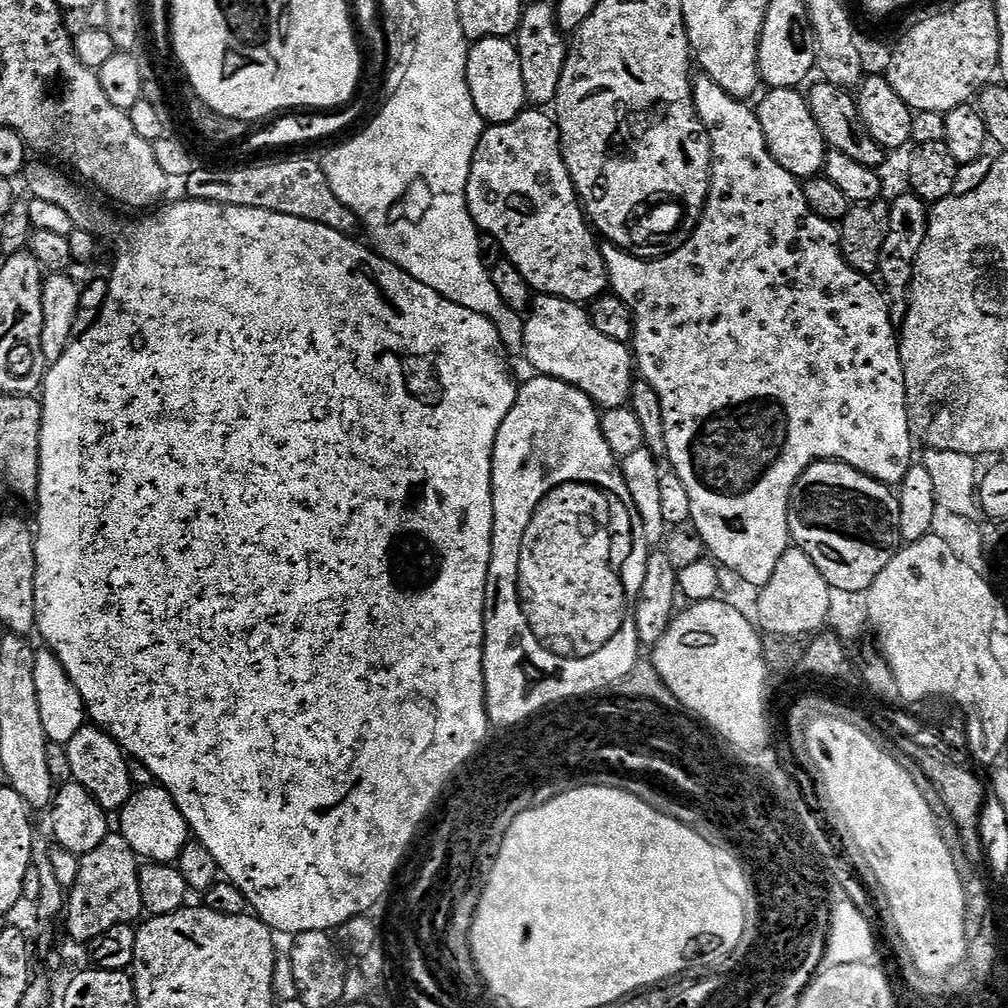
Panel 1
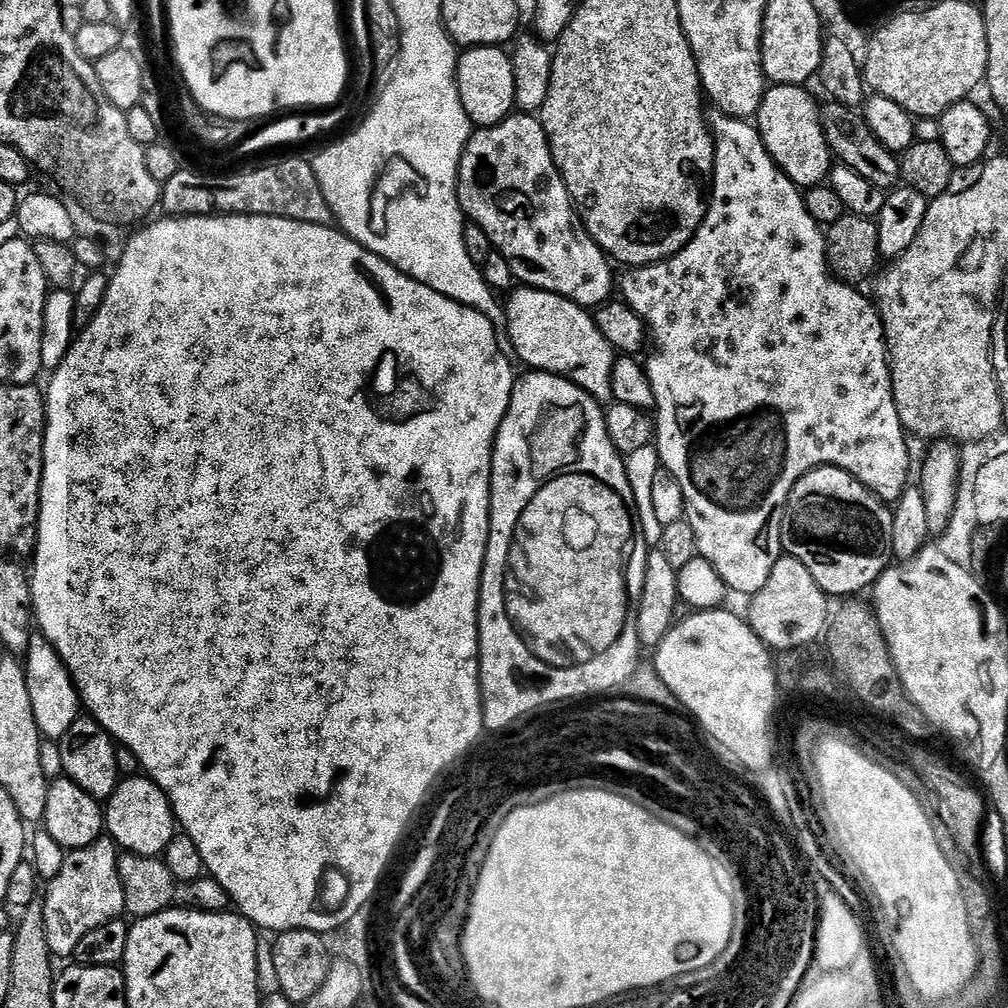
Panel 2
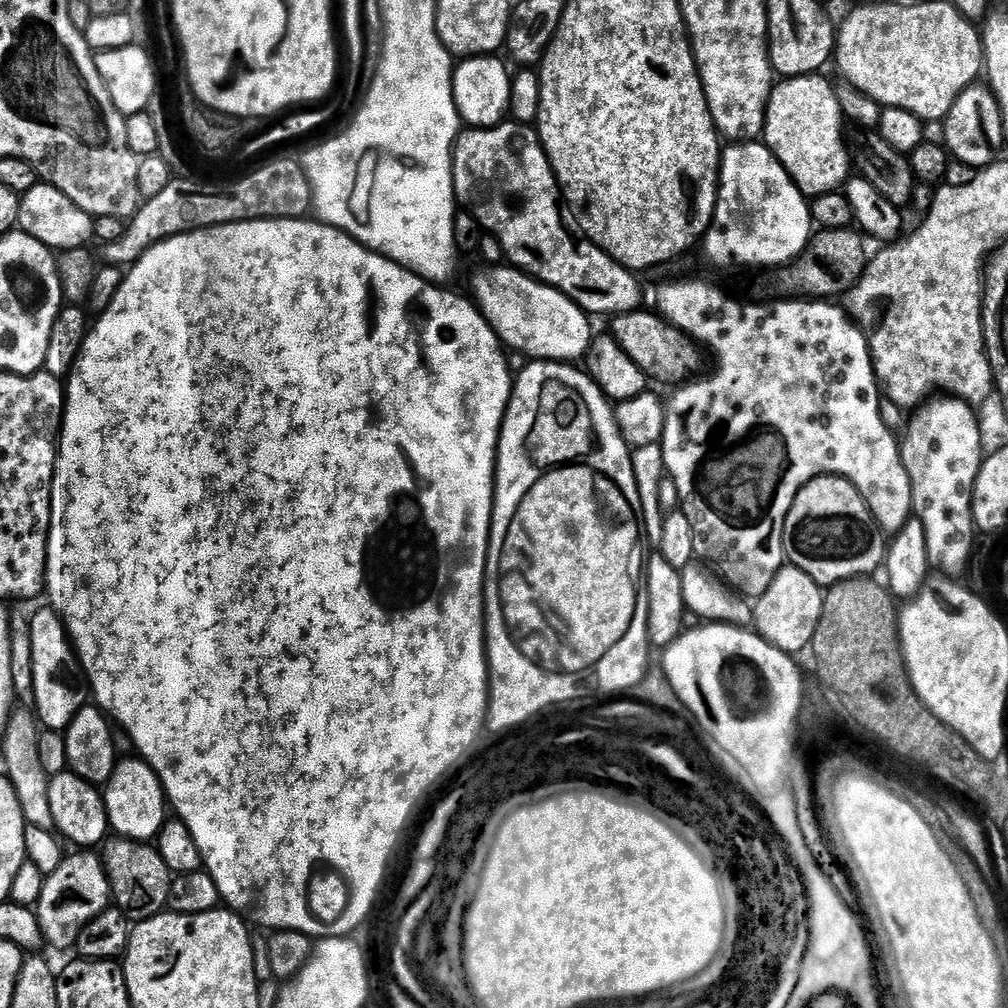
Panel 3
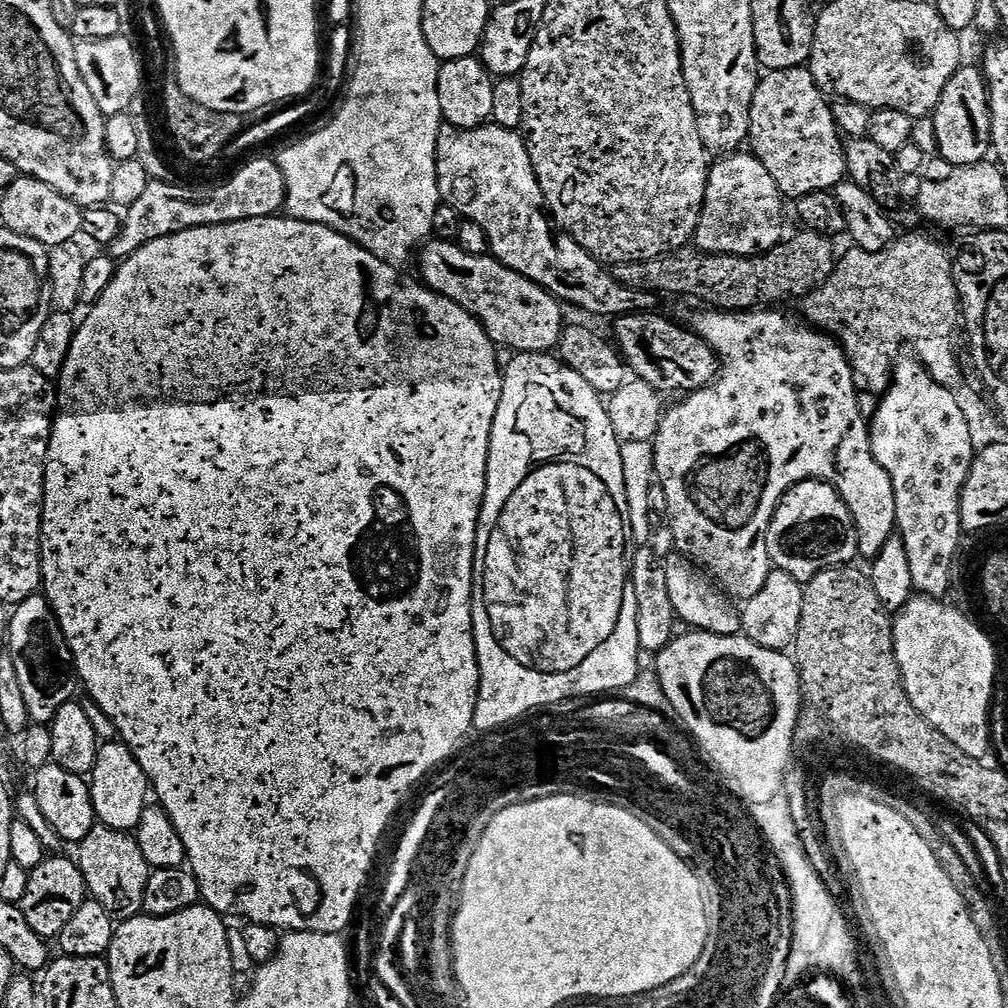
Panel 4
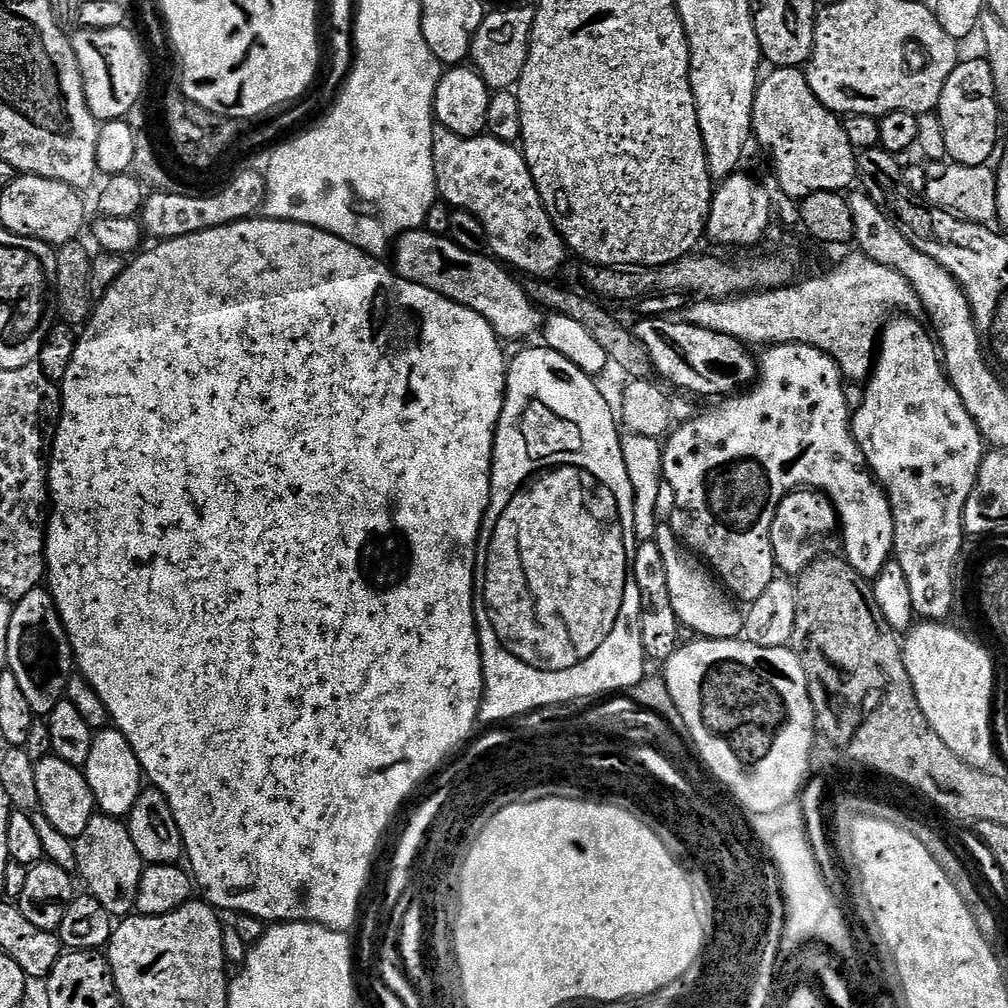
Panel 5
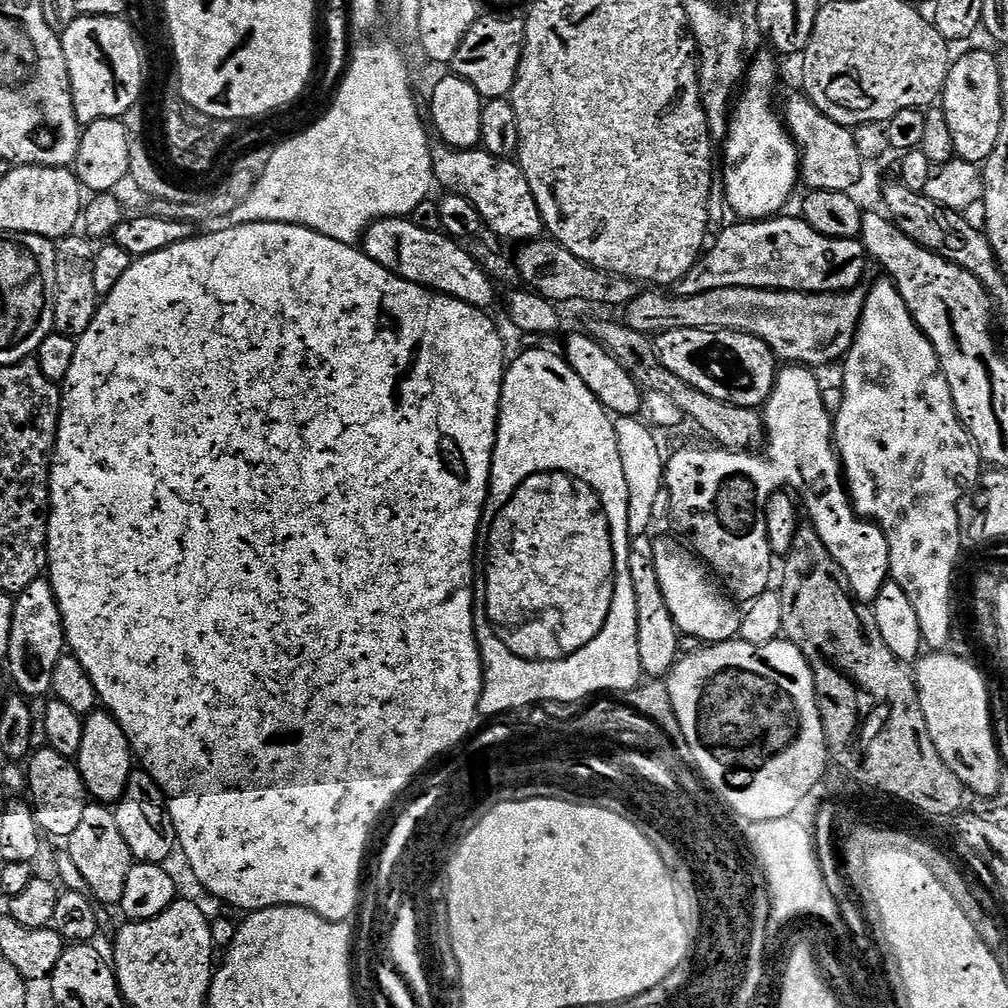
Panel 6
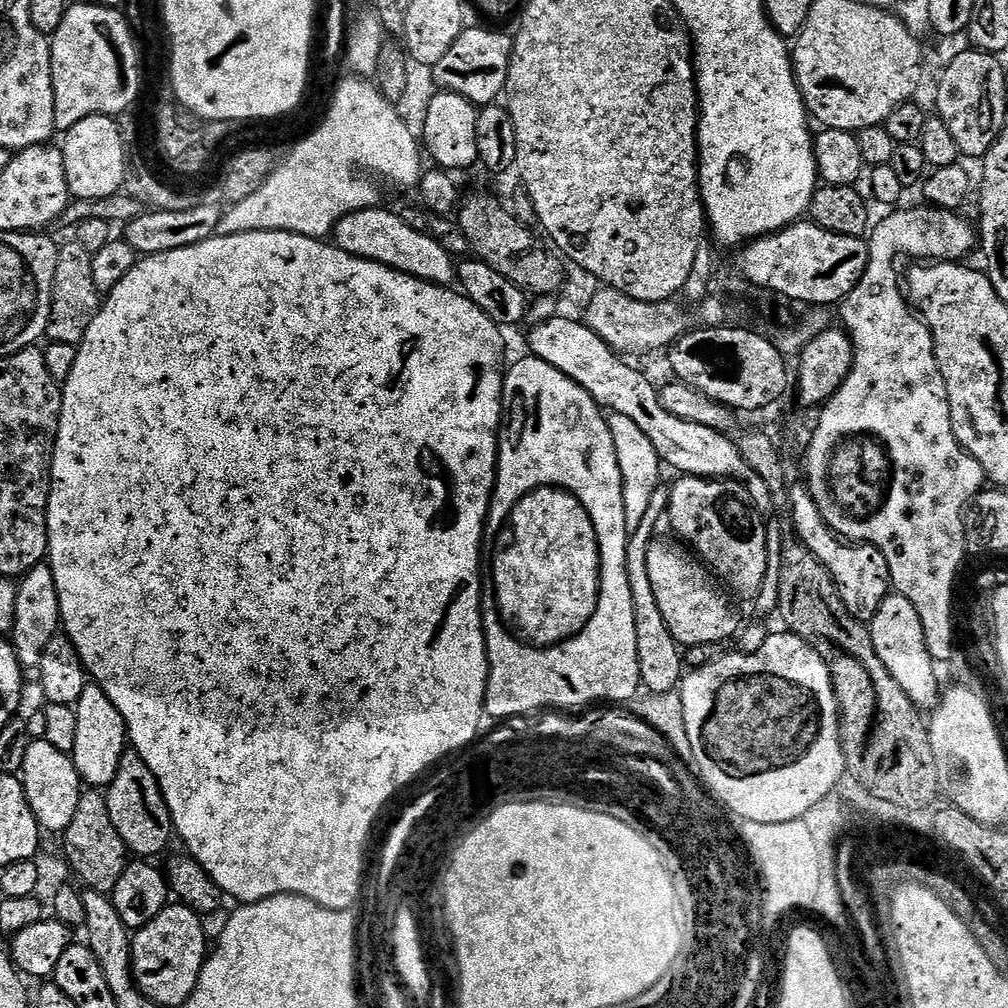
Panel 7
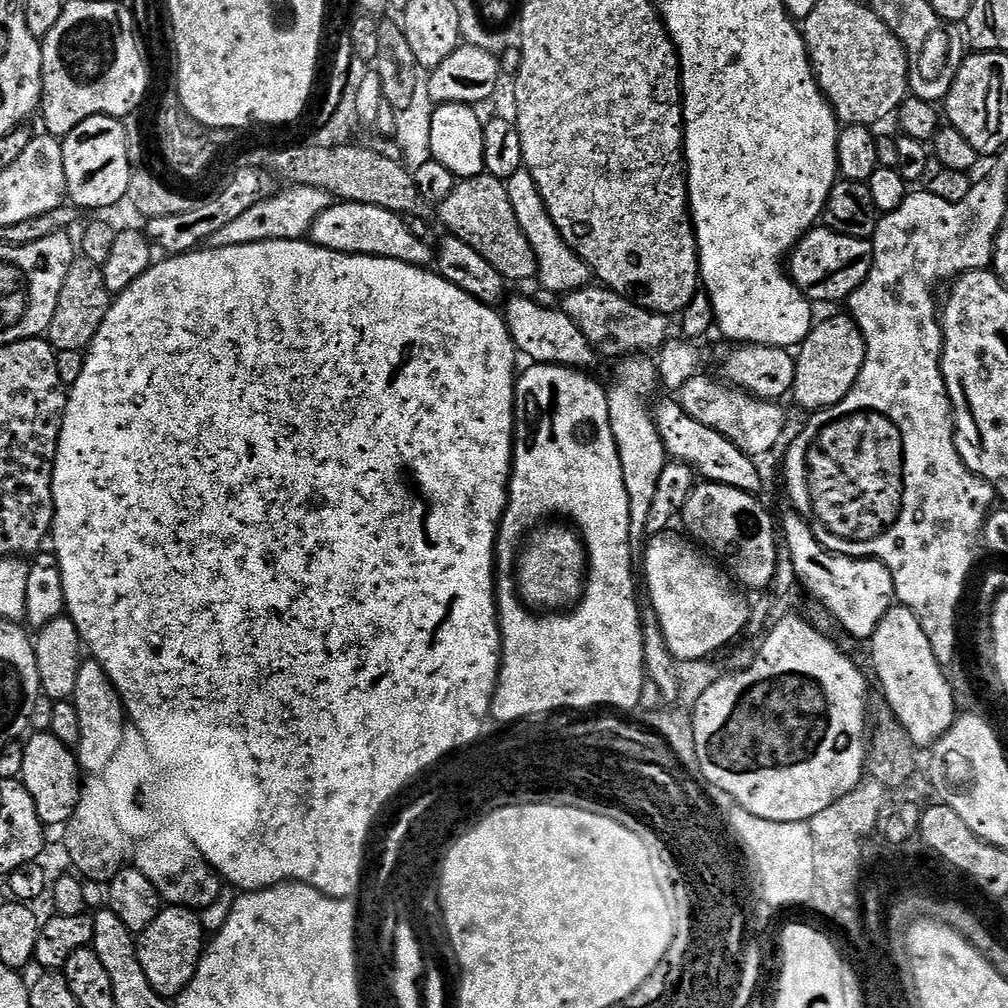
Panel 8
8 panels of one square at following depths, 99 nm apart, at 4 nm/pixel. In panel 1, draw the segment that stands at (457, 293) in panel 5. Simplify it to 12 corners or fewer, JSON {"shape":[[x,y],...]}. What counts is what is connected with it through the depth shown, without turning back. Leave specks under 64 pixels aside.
{"shape":[[535,297],[524,356],[601,409],[631,401],[634,356],[579,303]]}

